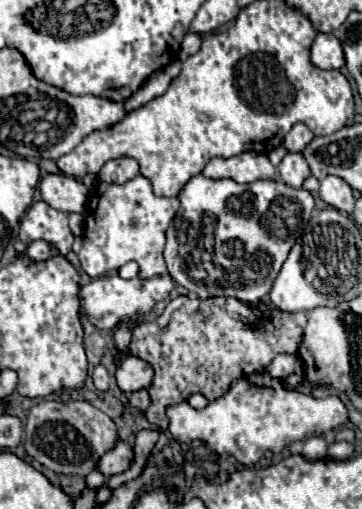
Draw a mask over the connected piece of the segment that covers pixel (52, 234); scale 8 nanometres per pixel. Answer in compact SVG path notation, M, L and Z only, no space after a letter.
M35 202L25 212L25 218L21 220L19 240L23 244L35 242L35 240L45 240L61 256L67 256L71 252L71 246L73 246L75 238L69 230L65 212L53 210L45 202Z

